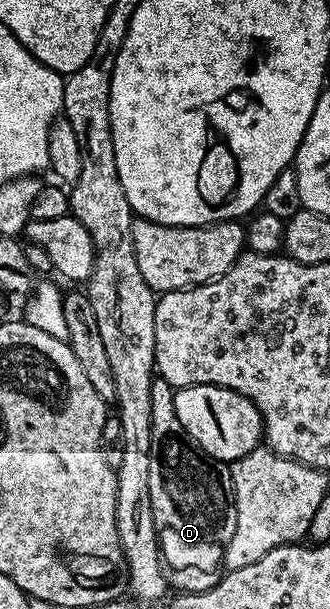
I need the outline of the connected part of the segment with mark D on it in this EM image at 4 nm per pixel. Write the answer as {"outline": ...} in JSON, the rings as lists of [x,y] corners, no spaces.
{"outline":[[[155,379],[152,386],[152,466],[148,489],[152,493],[152,518],[156,522],[158,546],[162,549],[165,567],[171,573],[178,572],[172,576],[173,587],[175,584],[183,593],[206,592],[218,584],[226,547],[228,542],[232,542],[232,534],[236,534],[234,483],[230,464],[225,460],[212,458],[212,454],[199,448],[192,434],[188,434],[188,430],[180,426],[176,418],[174,393],[175,389],[168,382]]]}

